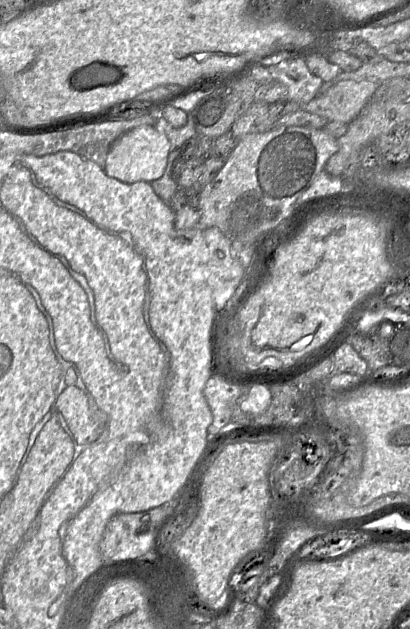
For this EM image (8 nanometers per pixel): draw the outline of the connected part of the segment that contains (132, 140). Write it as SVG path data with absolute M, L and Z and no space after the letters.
M141 125L122 134L111 144L104 171L109 177L123 183L152 182L164 174L169 150L170 142L164 134L153 125Z

